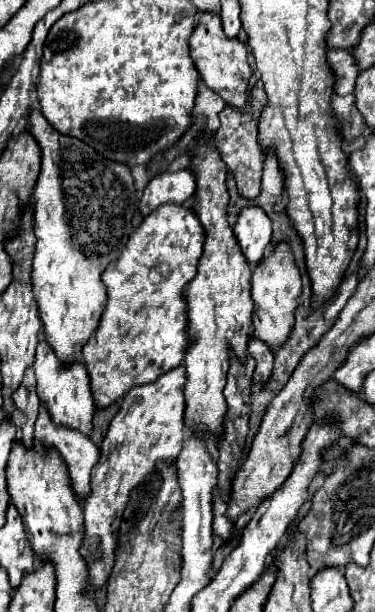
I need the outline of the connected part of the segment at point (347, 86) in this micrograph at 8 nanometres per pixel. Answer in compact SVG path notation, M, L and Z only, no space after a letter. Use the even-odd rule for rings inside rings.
M329 49L327 51L327 61L331 65L331 69L335 71L335 93L337 95L349 95L353 93L355 87L355 79L359 75L359 67L355 63L355 57L351 51L335 51Z

